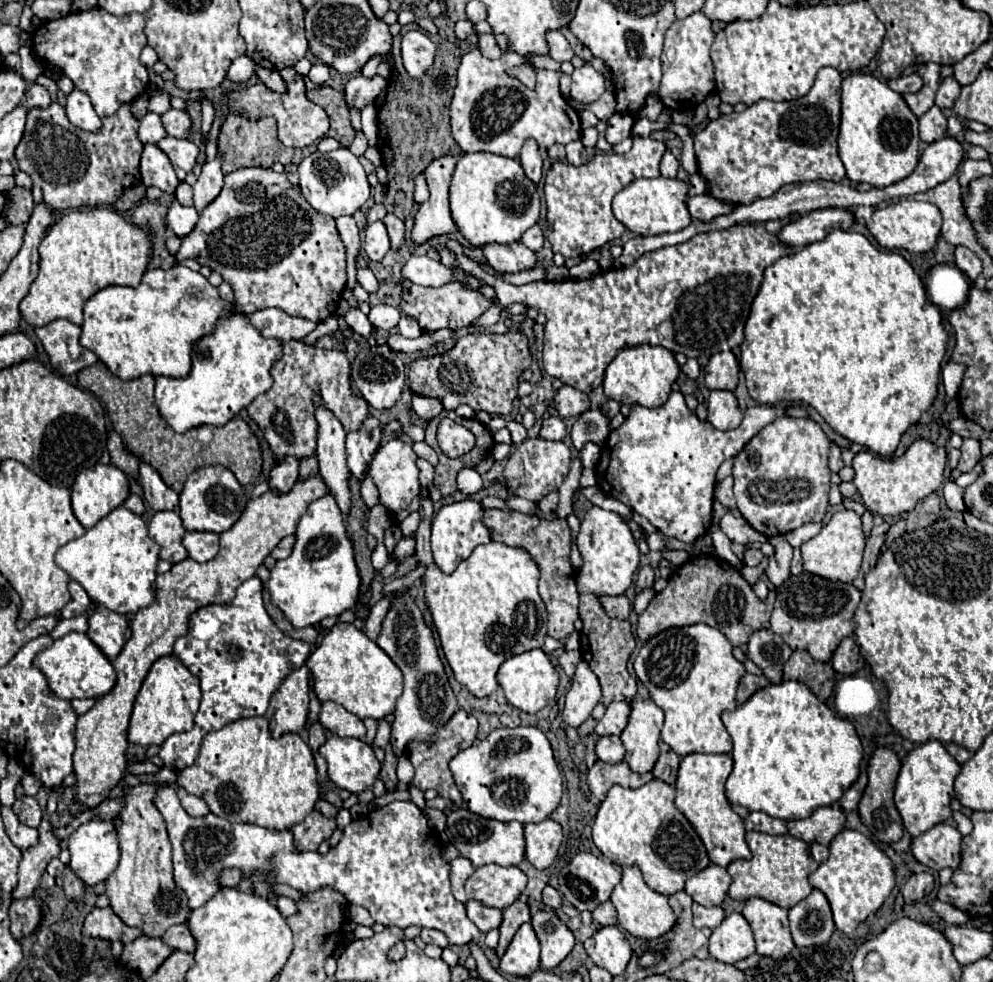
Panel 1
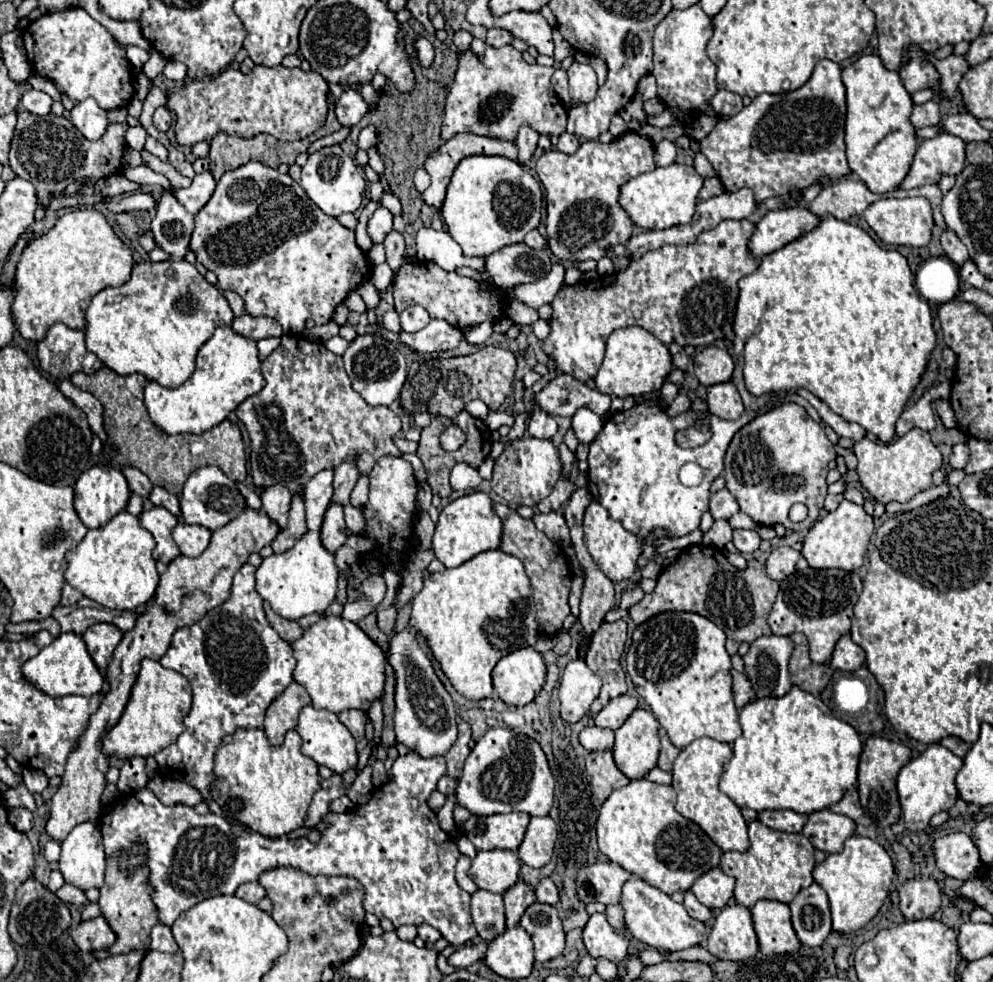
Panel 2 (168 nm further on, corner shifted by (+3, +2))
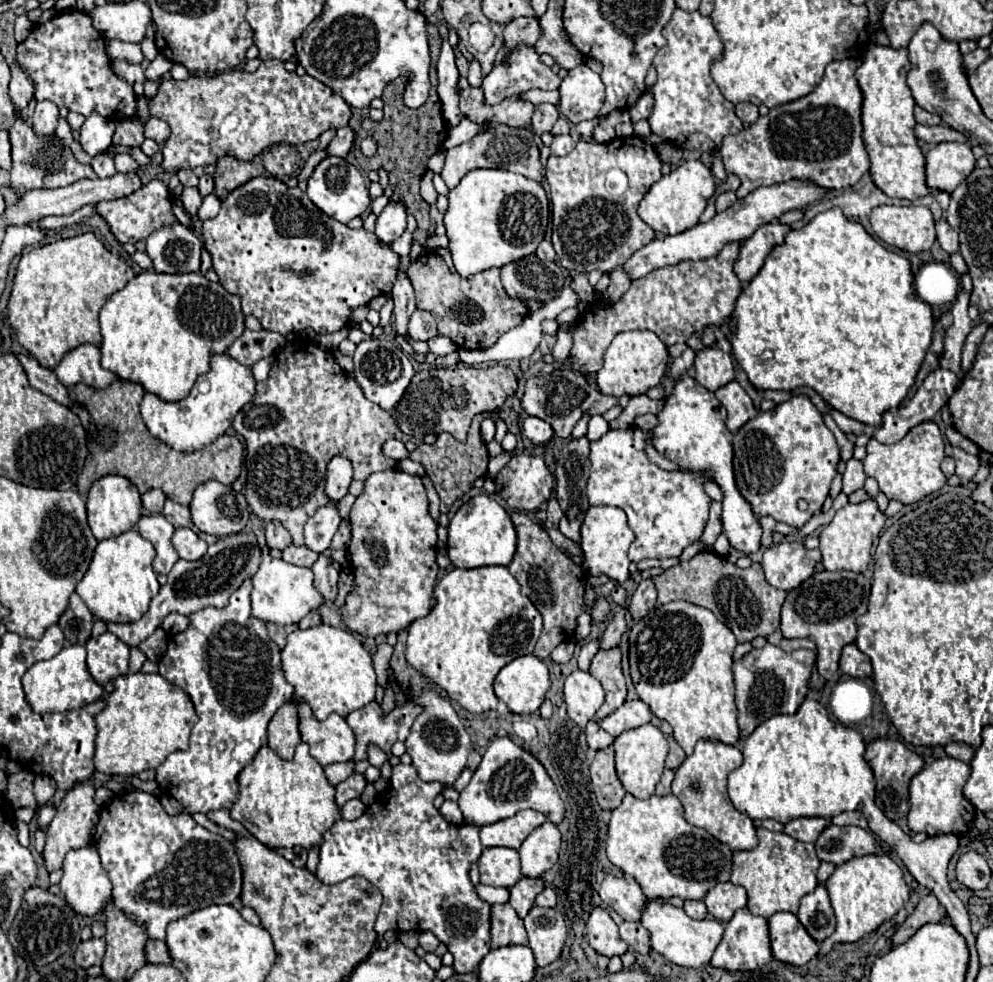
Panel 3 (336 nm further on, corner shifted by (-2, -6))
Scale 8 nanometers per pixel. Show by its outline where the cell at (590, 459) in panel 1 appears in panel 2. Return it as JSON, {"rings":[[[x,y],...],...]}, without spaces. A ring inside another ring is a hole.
{"rings":[[[579,408],[573,416],[573,430],[583,444],[591,444],[603,428],[603,418],[589,408]]]}

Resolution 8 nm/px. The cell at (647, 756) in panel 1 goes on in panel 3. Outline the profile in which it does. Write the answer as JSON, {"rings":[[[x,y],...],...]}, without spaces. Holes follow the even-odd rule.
{"rings":[[[644,724],[644,726],[622,732],[614,740],[614,750],[616,750],[616,772],[626,792],[630,792],[636,798],[652,796],[654,786],[664,772],[664,760],[668,754],[668,742],[664,734],[654,724]]]}

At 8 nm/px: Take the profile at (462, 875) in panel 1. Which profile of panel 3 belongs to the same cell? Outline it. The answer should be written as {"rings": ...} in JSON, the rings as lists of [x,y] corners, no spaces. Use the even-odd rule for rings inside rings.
{"rings":[[[476,884],[476,894],[480,900],[488,902],[488,904],[496,904],[496,902],[508,902],[508,890],[506,888],[492,888],[492,886],[484,886],[484,884]]]}

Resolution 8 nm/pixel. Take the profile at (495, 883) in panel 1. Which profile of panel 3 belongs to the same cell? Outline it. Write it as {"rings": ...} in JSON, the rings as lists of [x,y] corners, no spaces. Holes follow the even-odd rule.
{"rings":[[[486,848],[478,860],[480,882],[494,888],[512,888],[520,878],[520,856],[512,848]]]}

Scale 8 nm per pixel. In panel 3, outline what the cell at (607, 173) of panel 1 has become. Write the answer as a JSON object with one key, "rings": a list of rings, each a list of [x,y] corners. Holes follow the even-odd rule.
{"rings":[[[614,138],[608,144],[580,140],[576,148],[558,158],[550,156],[546,164],[546,180],[550,186],[552,202],[552,246],[558,262],[570,270],[588,274],[592,270],[610,272],[618,264],[624,264],[638,248],[654,240],[654,230],[640,220],[636,204],[644,196],[646,188],[662,176],[662,160],[656,148],[642,138]],[[612,168],[620,168],[628,176],[628,190],[614,196],[604,186],[606,174]]]}

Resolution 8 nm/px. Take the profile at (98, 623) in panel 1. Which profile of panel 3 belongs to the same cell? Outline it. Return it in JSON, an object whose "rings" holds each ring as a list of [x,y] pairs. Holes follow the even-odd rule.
{"rings":[[[104,632],[98,638],[90,638],[86,642],[86,652],[88,652],[86,660],[88,670],[100,686],[128,672],[130,648],[112,632]]]}

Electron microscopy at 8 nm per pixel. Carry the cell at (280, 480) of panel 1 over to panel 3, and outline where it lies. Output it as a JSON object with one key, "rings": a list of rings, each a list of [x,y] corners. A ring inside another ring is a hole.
{"rings":[[[272,520],[266,524],[266,542],[270,548],[284,550],[286,546],[292,544],[292,538],[290,538],[290,532],[278,520]]]}

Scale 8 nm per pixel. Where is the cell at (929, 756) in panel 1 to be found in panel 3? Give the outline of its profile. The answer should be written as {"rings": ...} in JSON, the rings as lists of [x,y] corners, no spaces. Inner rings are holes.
{"rings":[[[944,756],[924,766],[910,782],[910,812],[908,828],[912,832],[928,832],[928,836],[938,834],[956,834],[962,836],[970,822],[974,820],[976,808],[964,798],[962,788],[970,776],[970,764],[956,758]]]}

